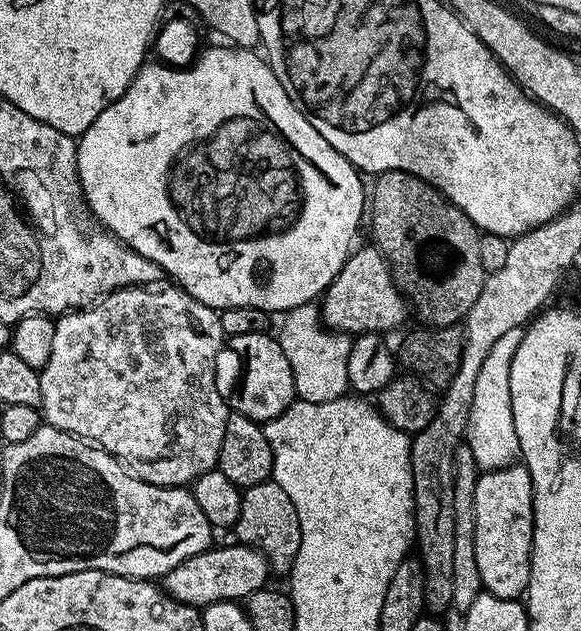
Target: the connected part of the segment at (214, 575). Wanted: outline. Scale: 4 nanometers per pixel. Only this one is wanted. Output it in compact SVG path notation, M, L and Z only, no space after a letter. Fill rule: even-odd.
M234 543L206 549L203 553L185 559L173 571L164 573L161 585L165 592L173 599L186 605L206 607L218 601L242 602L249 595L268 584L267 577L272 576L271 566L261 551L250 545Z

